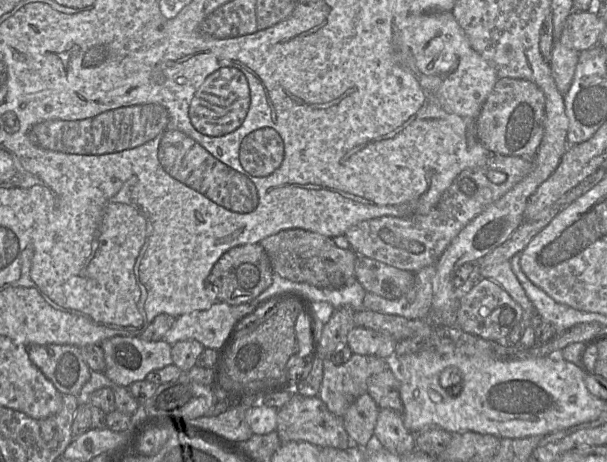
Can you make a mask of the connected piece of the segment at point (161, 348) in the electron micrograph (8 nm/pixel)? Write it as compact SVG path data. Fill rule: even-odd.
M114 336L104 340L100 347L104 352L106 368L103 372L114 386L128 387L136 381L146 379L148 373L173 363L172 345L160 341L145 341L139 336Z

